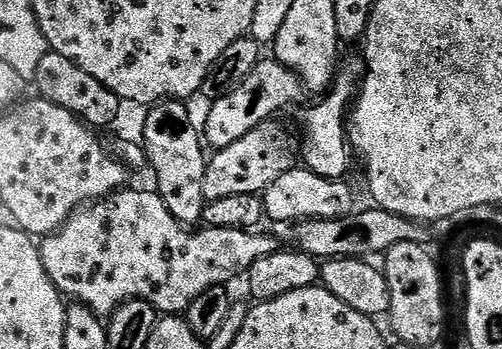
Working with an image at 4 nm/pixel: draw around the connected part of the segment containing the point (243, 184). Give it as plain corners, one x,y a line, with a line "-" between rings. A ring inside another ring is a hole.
274,119
272,121
265,121
259,127
255,127
251,131
247,131
247,135
243,135
243,139
235,139
235,143
231,143
231,147
223,147
222,149
216,150
208,158
205,174
203,175
203,195
205,196
206,202
213,202
219,199
230,198
233,195
247,195
251,194
264,194
264,191
267,187
271,187
271,183
275,183
275,179
279,179
279,175
287,175
287,171
291,171
292,169
298,168
299,165
299,137
298,134
292,133
291,130
288,129
285,125
280,125
280,120

